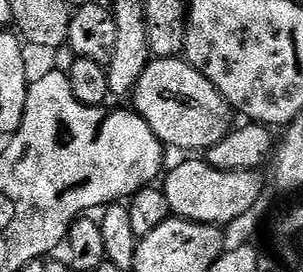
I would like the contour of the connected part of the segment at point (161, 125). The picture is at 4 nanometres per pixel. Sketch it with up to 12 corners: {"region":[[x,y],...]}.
{"region":[[183,56],[149,61],[130,101],[169,150],[214,147],[228,100]]}

